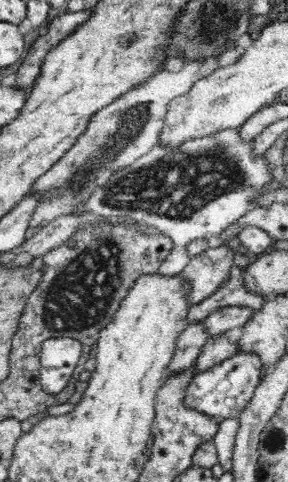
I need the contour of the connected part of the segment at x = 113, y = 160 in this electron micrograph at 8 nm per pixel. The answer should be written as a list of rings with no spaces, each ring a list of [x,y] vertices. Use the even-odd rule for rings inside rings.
[[[207,60],[190,61],[185,63],[180,72],[160,71],[140,87],[130,90],[109,106],[92,114],[88,129],[72,144],[72,148],[32,184],[28,196],[39,196],[41,204],[32,214],[28,227],[45,227],[59,216],[72,215],[82,210],[95,188],[106,185],[114,171],[130,166],[149,150],[156,149],[169,105],[177,97],[187,94],[195,82],[205,78],[200,68],[206,63]]]

